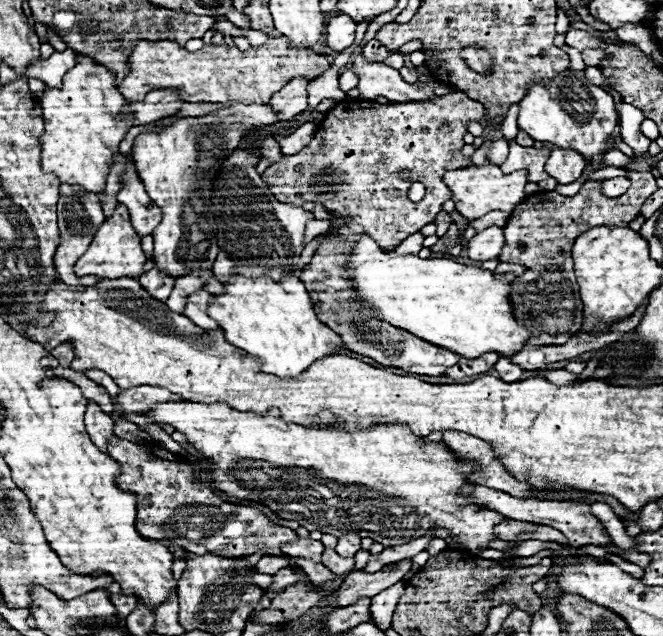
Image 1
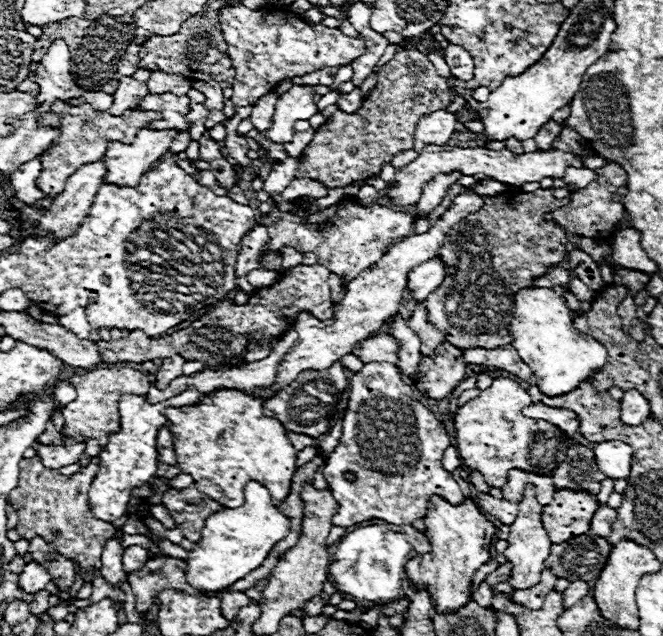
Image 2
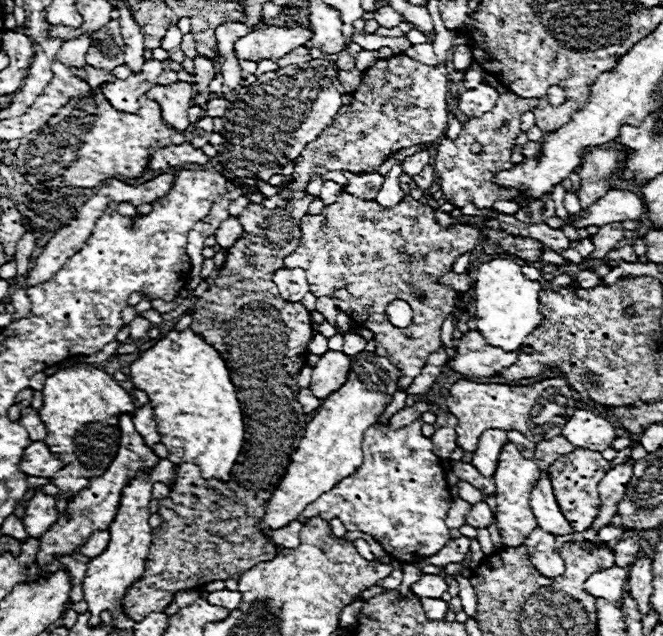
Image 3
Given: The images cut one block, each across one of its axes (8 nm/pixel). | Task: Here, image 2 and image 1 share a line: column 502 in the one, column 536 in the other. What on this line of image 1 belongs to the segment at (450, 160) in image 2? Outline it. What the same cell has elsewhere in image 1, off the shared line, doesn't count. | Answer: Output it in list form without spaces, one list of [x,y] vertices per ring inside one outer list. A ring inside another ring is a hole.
[[[510,144],[510,154],[500,168],[504,172],[528,170],[528,182],[540,182],[540,180],[548,178],[546,170],[544,170],[548,156],[550,156],[548,148],[524,148],[518,144]]]

